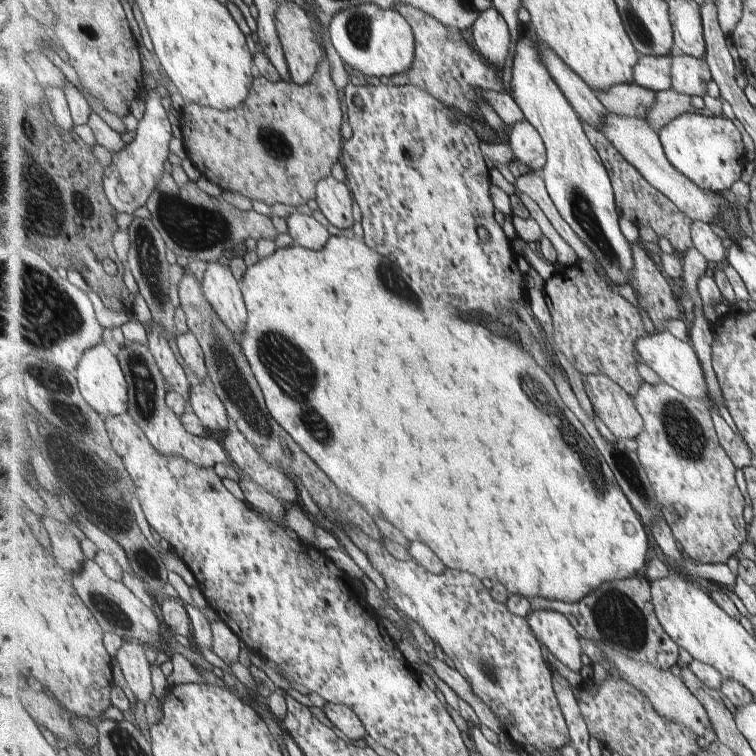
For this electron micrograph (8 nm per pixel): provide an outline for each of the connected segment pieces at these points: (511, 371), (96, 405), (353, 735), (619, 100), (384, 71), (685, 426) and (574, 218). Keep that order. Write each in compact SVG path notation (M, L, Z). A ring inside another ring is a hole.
M331 236L327 246L317 252L295 244L277 249L273 256L259 259L249 266L240 285L249 312L240 343L274 419L295 438L297 444L315 460L315 464L335 482L335 486L341 488L341 492L353 496L370 515L383 516L389 520L410 541L427 544L441 558L446 568L470 572L483 580L486 578L502 584L510 595L525 598L539 596L545 600L569 603L581 602L593 590L601 588L601 584L627 580L641 574L646 568L649 536L643 528L643 521L619 486L605 456L597 448L596 438L589 434L587 424L582 423L565 404L555 381L545 373L530 348L521 343L515 344L507 336L493 334L483 324L467 322L460 314L451 314L449 320L449 304L433 300L433 296L423 290L418 280L409 276L393 260L371 250L364 238L356 236ZM521 376L525 376L523 386ZM563 436L579 436L579 440L571 438L567 440L571 444L567 444Z
M103 343L95 348L89 348L75 374L85 400L104 420L129 412L131 393L129 392L128 378L125 376L119 358L113 354L113 350L107 344Z
M327 702L322 710L330 722L350 740L362 739L369 734L361 716L350 706Z
M637 83L616 84L607 92L597 90L595 94L609 111L627 118L647 120L647 112L657 104L657 92Z
M359 4L336 12L329 32L337 52L357 74L382 76L408 73L417 60L417 36L413 26L397 8L381 8L377 4Z
M645 381L645 384L641 386L641 390L633 397L633 400L636 401L637 410L645 418L645 432L636 440L636 444L638 445L636 450L639 454L639 460L641 460L643 468L649 474L649 480L653 484L653 490L655 490L655 494L659 498L659 504L663 508L663 514L665 514L666 521L669 523L675 538L681 544L684 553L687 553L693 561L705 564L725 564L733 554L739 554L741 544L749 536L749 532L747 532L747 520L745 520L745 506L748 504L746 503L745 496L743 496L743 491L740 489L737 480L735 480L735 470L738 468L733 462L732 457L725 452L725 448L723 448L721 440L719 440L717 428L713 420L713 412L711 412L712 408L707 403L700 400L693 400L669 383L663 384L663 382L661 384L651 384L650 381Z
M531 24L523 26L521 38L519 38L514 50L512 76L508 89L512 93L515 102L519 104L519 108L523 110L525 118L544 137L545 146L547 146L548 163L545 164L545 168L542 168L540 175L545 182L548 194L556 210L578 238L593 252L595 258L603 264L603 268L611 276L611 280L617 282L617 284L633 284L633 264L635 264L635 260L633 260L632 243L621 232L619 222L621 222L623 213L615 204L615 194L613 194L613 186L611 186L607 168L601 162L600 152L597 150L596 145L589 140L582 118L569 102L568 97L565 96L565 92L561 90L561 86L557 84L551 70L548 70L547 66L545 66L545 56L541 56L539 46L541 46L541 38L531 27Z

